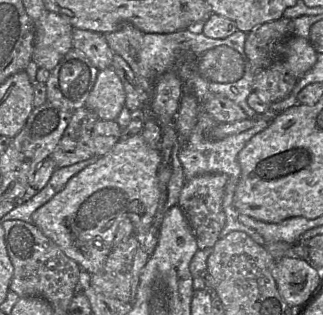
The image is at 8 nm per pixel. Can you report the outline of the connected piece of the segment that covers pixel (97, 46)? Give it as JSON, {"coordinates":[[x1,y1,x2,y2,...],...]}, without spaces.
{"coordinates":[[73,28,72,46,82,52,98,70,111,67,114,53,104,34]]}

